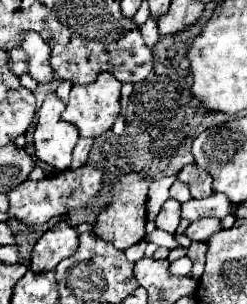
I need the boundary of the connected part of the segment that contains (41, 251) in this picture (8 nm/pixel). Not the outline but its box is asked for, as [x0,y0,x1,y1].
[30,221,78,273]

